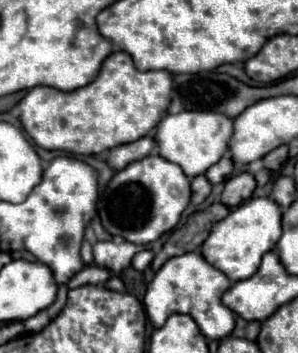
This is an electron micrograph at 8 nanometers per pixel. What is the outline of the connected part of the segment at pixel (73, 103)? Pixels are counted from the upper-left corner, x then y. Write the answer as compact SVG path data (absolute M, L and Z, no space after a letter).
M114 51L104 63L96 77L86 87L74 91L60 91L54 87L34 87L26 93L26 97L18 103L20 105L20 121L26 133L34 139L38 147L54 149L54 151L68 151L76 155L98 155L112 147L132 143L148 133L154 131L156 123L164 117L170 107L174 91L174 75L170 71L138 71L132 63L132 57L126 51Z

